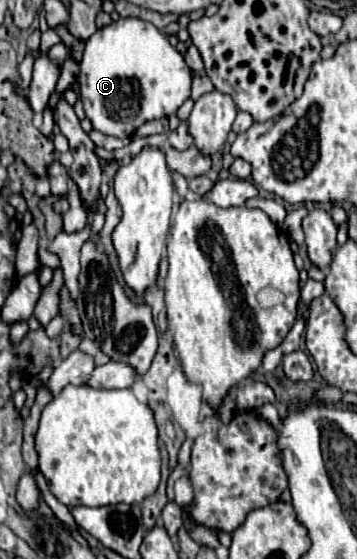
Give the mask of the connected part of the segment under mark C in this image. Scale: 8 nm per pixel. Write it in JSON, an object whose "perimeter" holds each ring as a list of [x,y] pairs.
{"perimeter":[[[120,18],[98,28],[84,44],[78,84],[86,118],[94,130],[126,140],[144,122],[176,114],[190,98],[192,70],[154,24],[140,18]]]}

